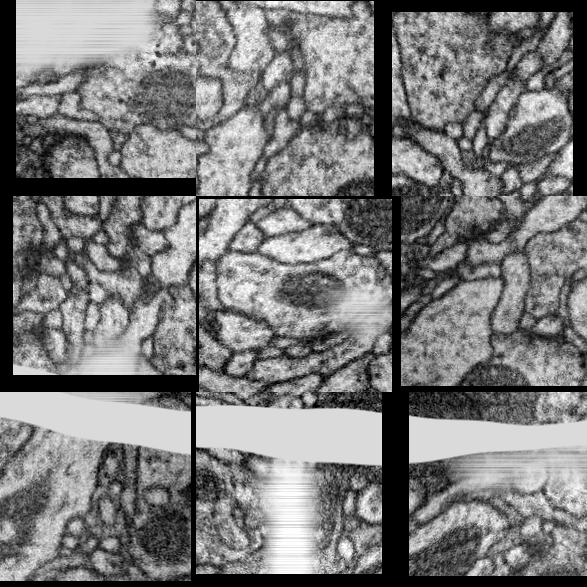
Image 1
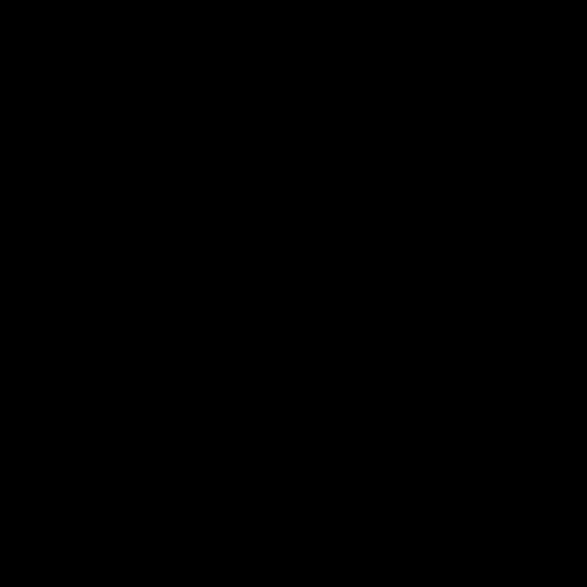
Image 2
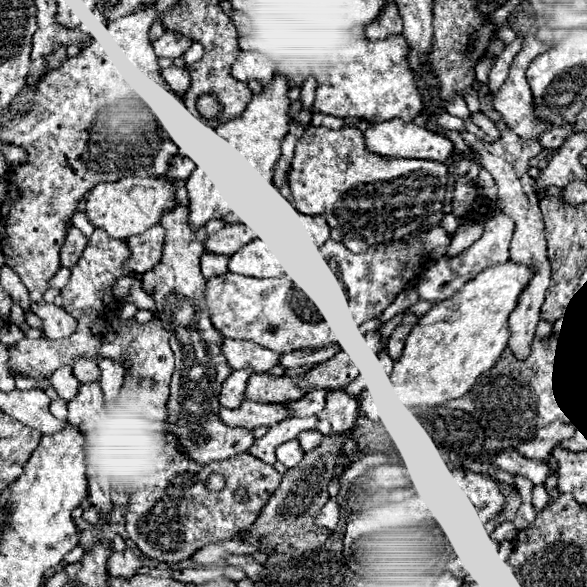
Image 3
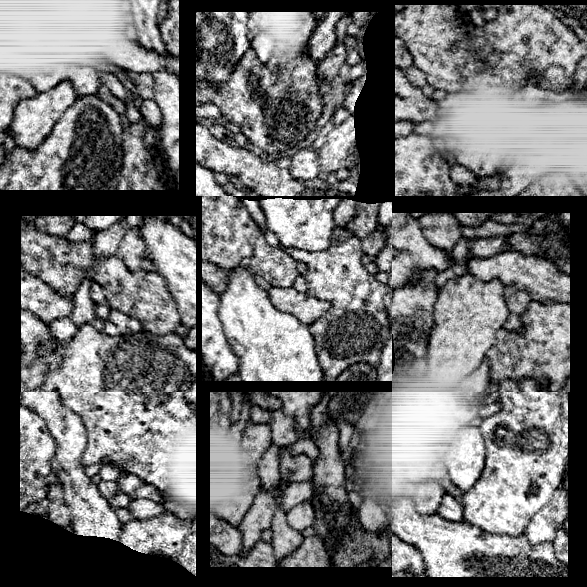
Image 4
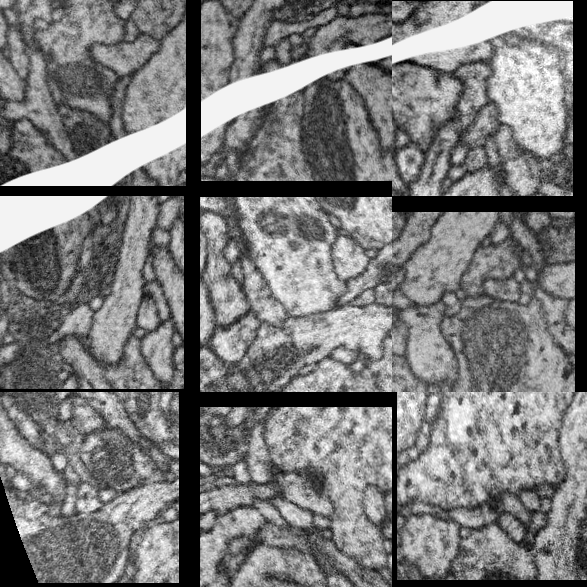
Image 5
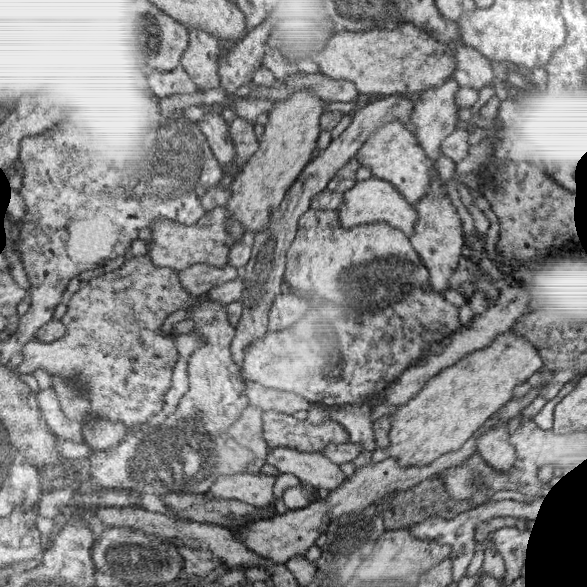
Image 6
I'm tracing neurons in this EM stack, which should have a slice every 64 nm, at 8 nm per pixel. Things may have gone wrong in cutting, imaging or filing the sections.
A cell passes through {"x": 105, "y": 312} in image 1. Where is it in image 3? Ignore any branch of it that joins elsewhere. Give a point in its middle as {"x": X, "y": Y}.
{"x": 86, "y": 412}

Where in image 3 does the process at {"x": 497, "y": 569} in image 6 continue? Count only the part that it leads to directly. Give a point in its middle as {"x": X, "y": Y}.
{"x": 540, "y": 499}

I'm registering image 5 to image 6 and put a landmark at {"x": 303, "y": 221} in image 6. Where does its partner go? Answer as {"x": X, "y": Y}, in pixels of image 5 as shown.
{"x": 396, "y": 233}

